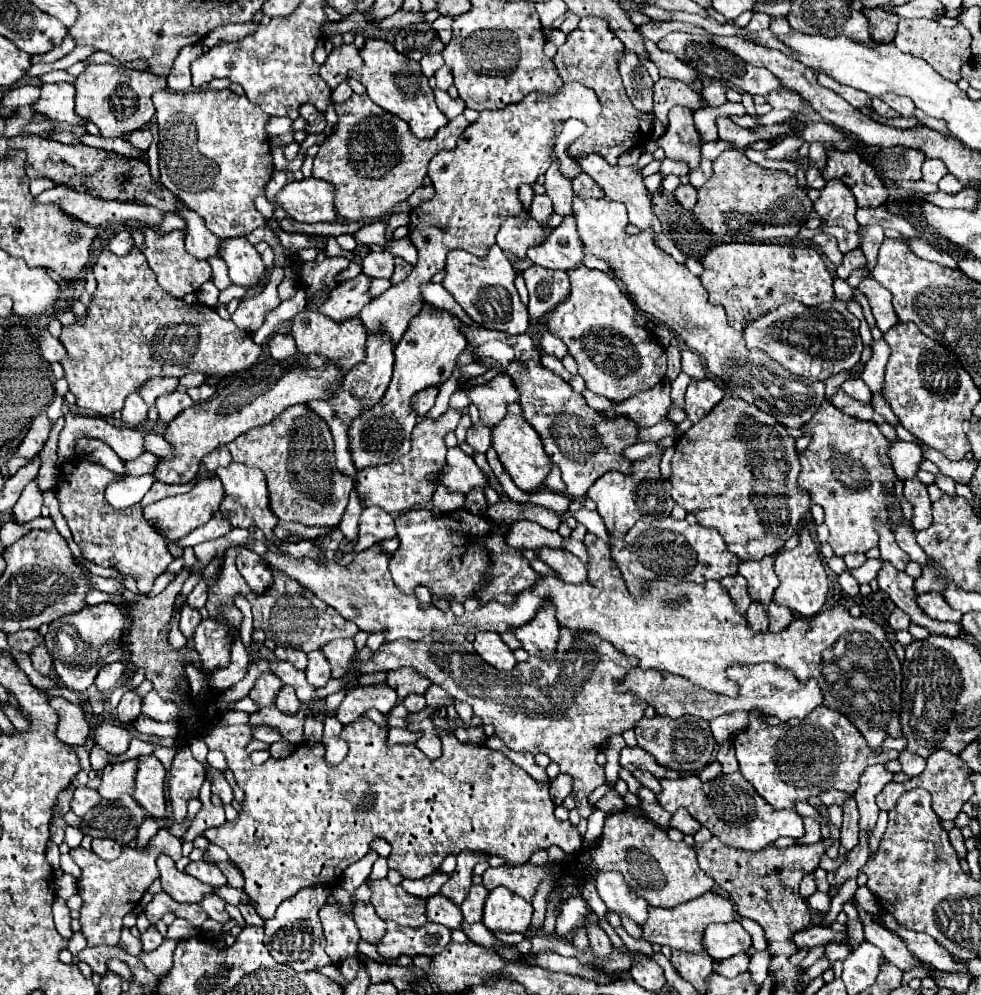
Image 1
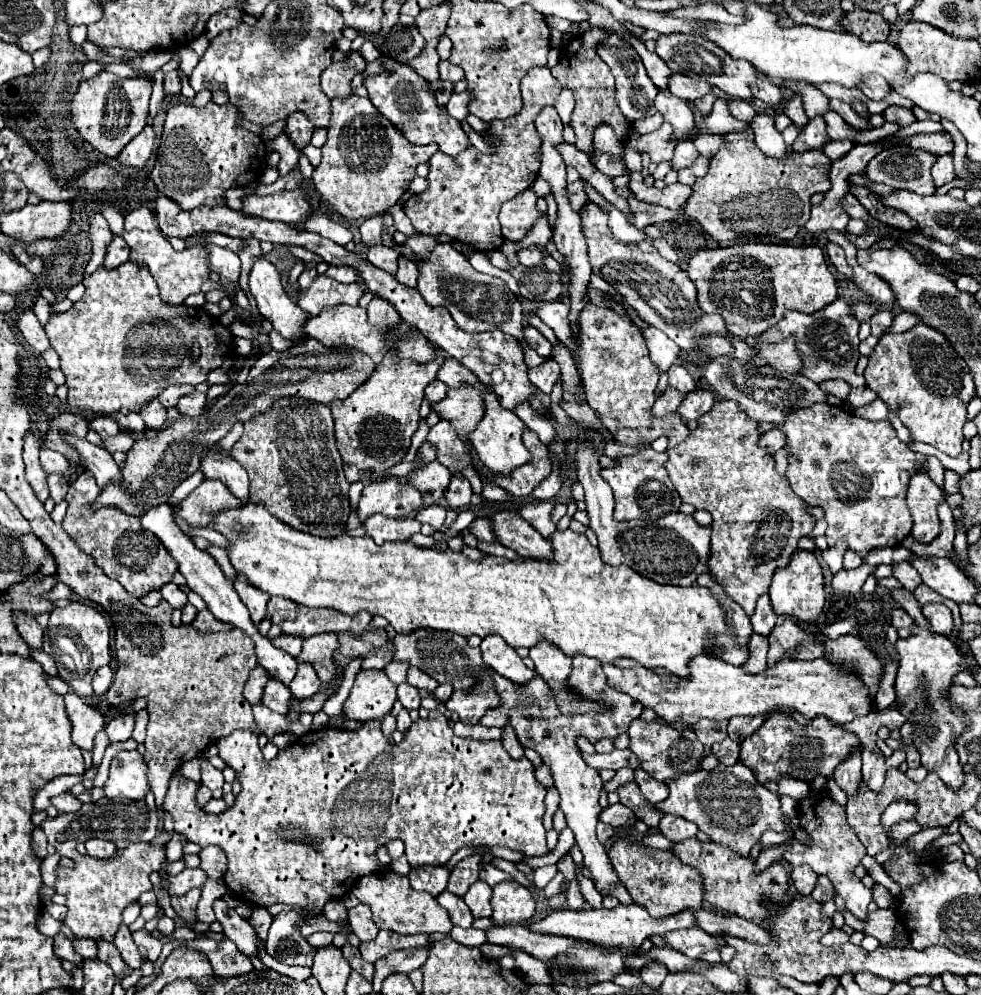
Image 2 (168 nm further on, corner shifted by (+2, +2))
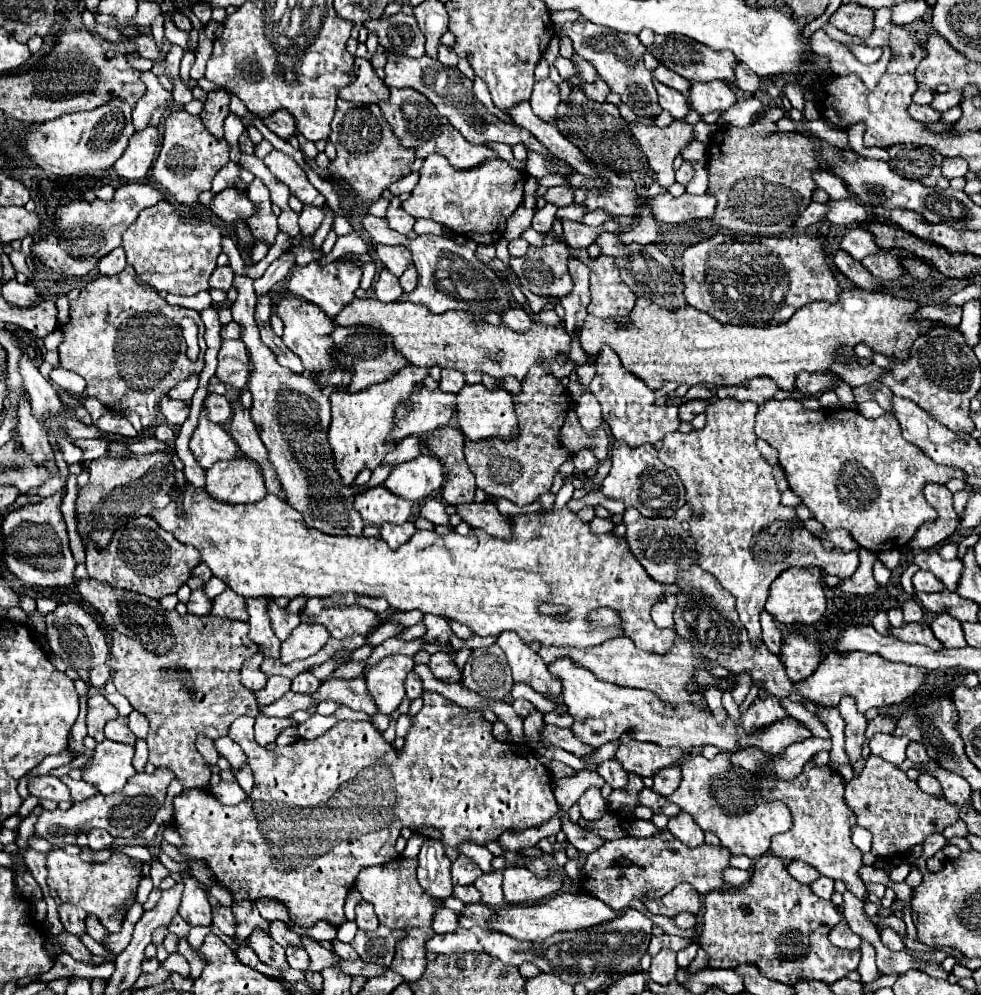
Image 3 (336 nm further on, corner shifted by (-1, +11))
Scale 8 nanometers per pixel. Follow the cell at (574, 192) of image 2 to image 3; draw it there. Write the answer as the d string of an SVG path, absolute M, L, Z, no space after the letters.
M555 186L549 188L549 192L545 194L547 202L553 202L557 206L569 206L575 202L575 188L573 186Z

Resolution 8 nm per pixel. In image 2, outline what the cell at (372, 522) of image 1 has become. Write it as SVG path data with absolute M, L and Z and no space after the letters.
M372 515L364 521L364 527L378 545L386 541L408 541L414 533L420 533L420 523L416 519L388 519L382 515Z

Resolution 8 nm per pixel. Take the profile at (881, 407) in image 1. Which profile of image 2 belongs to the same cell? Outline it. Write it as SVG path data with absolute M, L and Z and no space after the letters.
M858 387L858 389L852 389L850 391L850 397L846 399L846 401L842 401L842 407L852 407L852 409L856 409L856 407L862 407L862 405L868 405L870 401L874 401L878 395L872 391L872 389L868 389L868 387Z

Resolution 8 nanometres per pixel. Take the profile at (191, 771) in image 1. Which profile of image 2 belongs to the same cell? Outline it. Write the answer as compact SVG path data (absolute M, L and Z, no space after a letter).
M432 711L428 715L428 719L418 719L412 723L412 727L406 731L404 741L400 745L392 745L380 731L380 721L366 721L366 725L358 731L342 731L342 729L320 729L320 731L312 731L306 733L302 737L296 739L296 743L292 743L290 747L282 749L274 761L264 761L262 751L258 749L258 741L256 741L256 733L252 731L232 731L228 737L218 740L216 743L220 757L224 759L228 766L234 769L242 781L242 791L236 797L236 803L232 807L228 807L224 813L220 815L212 815L206 813L204 809L200 809L196 805L196 791L198 785L192 781L180 781L178 775L172 777L170 781L170 789L168 789L168 797L164 799L164 809L168 813L172 813L174 817L174 825L176 831L182 833L188 841L206 847L206 845L216 845L226 853L228 859L228 871L224 875L224 883L226 887L234 893L234 897L238 901L250 901L254 905L260 907L272 907L278 903L284 905L298 905L302 909L308 909L312 915L322 915L322 909L326 905L326 901L340 899L344 897L350 887L354 885L356 879L360 879L362 875L370 875L372 871L382 869L382 863L376 859L376 849L386 845L392 839L400 839L400 837L418 837L418 865L446 865L450 861L450 857L462 849L462 847L478 847L478 845L502 845L502 847L510 847L516 851L526 853L528 857L534 855L546 855L548 847L546 847L546 829L542 825L542 817L544 817L544 787L536 781L534 777L534 765L522 757L522 759L512 759L500 741L476 741L470 737L458 737L454 735L452 727L448 725L446 717L440 711Z

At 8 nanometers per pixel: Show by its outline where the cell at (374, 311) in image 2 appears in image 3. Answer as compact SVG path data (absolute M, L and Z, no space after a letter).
M385 268L379 274L379 280L375 284L375 296L381 302L395 302L403 294L403 288L399 286L399 278L387 272Z

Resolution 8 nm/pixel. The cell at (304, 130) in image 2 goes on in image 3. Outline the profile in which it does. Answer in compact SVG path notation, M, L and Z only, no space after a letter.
M285 108L279 110L279 112L275 112L275 114L271 114L269 118L265 118L263 124L265 124L271 132L275 132L277 136L281 136L283 140L287 140L287 138L291 138L291 136L297 136L295 118L293 118L293 114L291 114L289 110L285 110Z

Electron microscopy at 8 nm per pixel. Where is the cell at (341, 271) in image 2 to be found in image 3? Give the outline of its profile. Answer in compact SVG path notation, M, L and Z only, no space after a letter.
M365 262L363 266L361 266L361 270L363 270L363 280L361 280L361 288L365 288L365 290L369 290L371 288L371 284L373 284L373 276L375 276L375 262Z

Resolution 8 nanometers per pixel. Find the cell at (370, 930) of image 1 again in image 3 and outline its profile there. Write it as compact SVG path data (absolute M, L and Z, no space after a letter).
M361 900L361 902L357 904L357 908L355 908L355 914L357 914L355 922L357 922L359 930L365 930L365 932L369 932L369 930L375 930L375 928L379 926L379 922L377 922L377 916L375 916L375 912L373 912L373 906L371 906L369 902Z

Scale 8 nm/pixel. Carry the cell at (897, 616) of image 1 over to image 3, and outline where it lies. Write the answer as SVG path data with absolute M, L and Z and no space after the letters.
M907 600L903 604L903 614L905 614L905 622L921 622L923 618L923 608L921 604L917 604L915 600Z

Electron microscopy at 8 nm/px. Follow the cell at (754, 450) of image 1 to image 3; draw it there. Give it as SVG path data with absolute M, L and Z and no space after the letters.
M735 398L717 400L705 412L707 414L705 428L691 430L687 434L679 430L671 432L663 438L663 446L659 450L659 458L679 474L683 486L687 488L687 504L691 504L693 512L703 512L701 520L693 520L689 528L689 534L695 538L695 542L699 542L699 554L703 554L699 566L711 572L721 582L721 586L737 598L739 618L747 628L751 642L761 640L759 614L769 596L771 582L783 570L791 566L819 566L827 574L835 574L839 578L851 578L859 564L857 550L853 552L823 550L821 540L815 534L811 534L801 520L797 522L795 508L781 504L781 492L771 474L771 464L761 456L761 452L755 446L755 432L753 432L755 412L757 412L755 402L739 402Z

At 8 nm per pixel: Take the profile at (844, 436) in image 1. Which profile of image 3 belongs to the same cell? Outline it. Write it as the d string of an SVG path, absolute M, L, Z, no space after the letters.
M767 400L757 410L755 434L767 440L779 452L779 464L787 472L791 490L811 510L827 530L845 528L853 540L871 552L901 550L915 534L915 530L935 518L935 510L923 498L925 482L945 484L949 478L963 478L959 470L933 462L923 450L901 436L901 426L893 414L883 414L875 420L865 418L853 408L819 408L809 410L799 400Z

